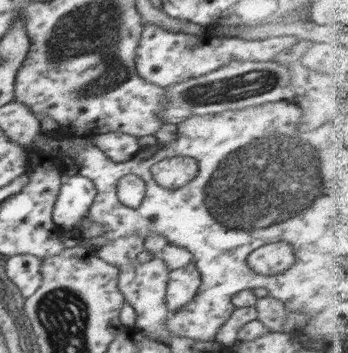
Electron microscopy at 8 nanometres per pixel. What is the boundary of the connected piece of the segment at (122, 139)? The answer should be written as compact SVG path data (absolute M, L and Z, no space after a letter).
M119 131L98 134L94 137L93 144L98 146L110 159L124 162L139 149L139 138Z

